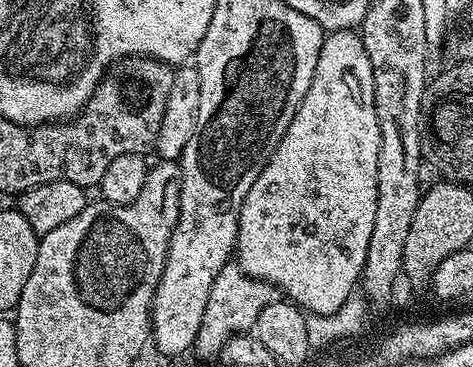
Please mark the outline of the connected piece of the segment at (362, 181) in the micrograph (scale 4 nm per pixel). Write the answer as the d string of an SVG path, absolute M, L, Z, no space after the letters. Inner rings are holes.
M356 29L335 30L326 33L319 60L315 64L315 76L311 80L311 88L307 96L297 106L295 116L275 152L269 157L269 163L259 172L259 180L251 184L251 192L243 200L239 208L237 221L237 244L235 261L247 272L247 276L258 278L282 291L284 297L309 314L330 314L348 300L349 295L358 289L361 273L367 260L367 244L371 244L371 228L375 228L375 200L377 199L377 165L379 164L379 120L375 116L375 84L371 60L367 60L367 48L363 48L363 40Z

